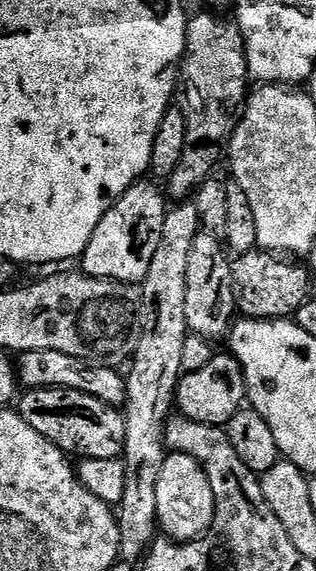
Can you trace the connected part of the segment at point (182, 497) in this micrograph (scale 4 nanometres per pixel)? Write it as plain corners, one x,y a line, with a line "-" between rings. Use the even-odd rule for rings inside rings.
168,453
165,464
161,468
161,476
157,479
157,516
159,517
159,530
173,542
194,542
203,537
213,524
215,515
215,501
213,488
209,488
209,476
197,464
193,456

